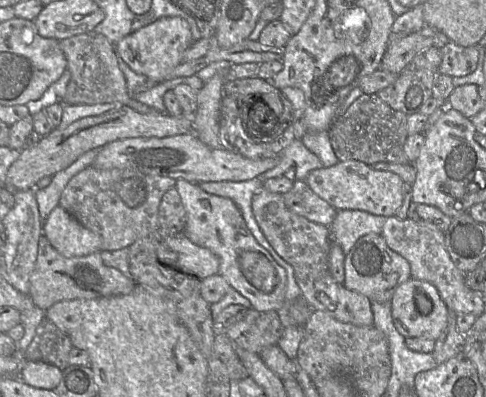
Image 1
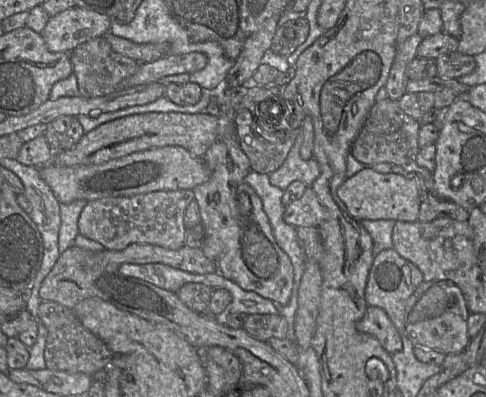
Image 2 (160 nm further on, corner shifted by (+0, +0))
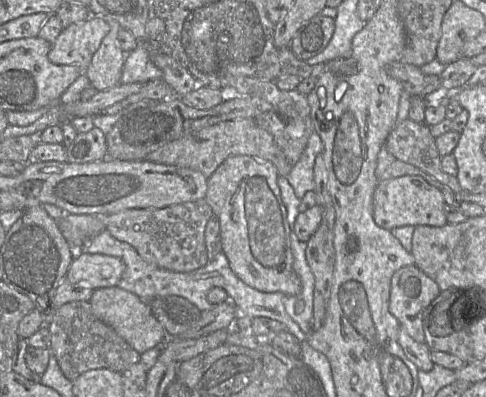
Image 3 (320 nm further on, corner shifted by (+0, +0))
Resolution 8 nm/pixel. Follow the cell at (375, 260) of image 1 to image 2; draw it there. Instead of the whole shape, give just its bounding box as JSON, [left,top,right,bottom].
[365,249,424,333]

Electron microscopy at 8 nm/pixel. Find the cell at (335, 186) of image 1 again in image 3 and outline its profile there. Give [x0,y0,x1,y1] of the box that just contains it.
[373,175,448,230]

